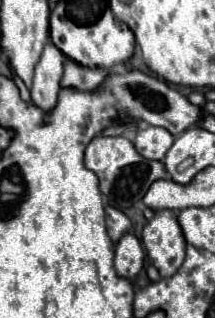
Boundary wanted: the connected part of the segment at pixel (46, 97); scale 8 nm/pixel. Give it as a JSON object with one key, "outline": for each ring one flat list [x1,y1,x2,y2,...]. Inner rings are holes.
{"outline":[[49,41,35,67,33,87,31,87,33,105,39,107,41,111,51,111,57,105,57,97,61,91,59,81,63,77,63,63,65,55]]}

